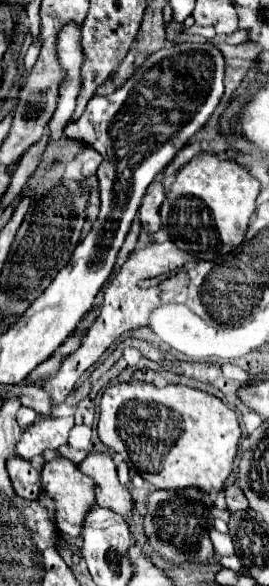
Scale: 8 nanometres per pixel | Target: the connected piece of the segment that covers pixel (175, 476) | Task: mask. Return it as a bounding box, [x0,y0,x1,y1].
[99,382,241,494]

